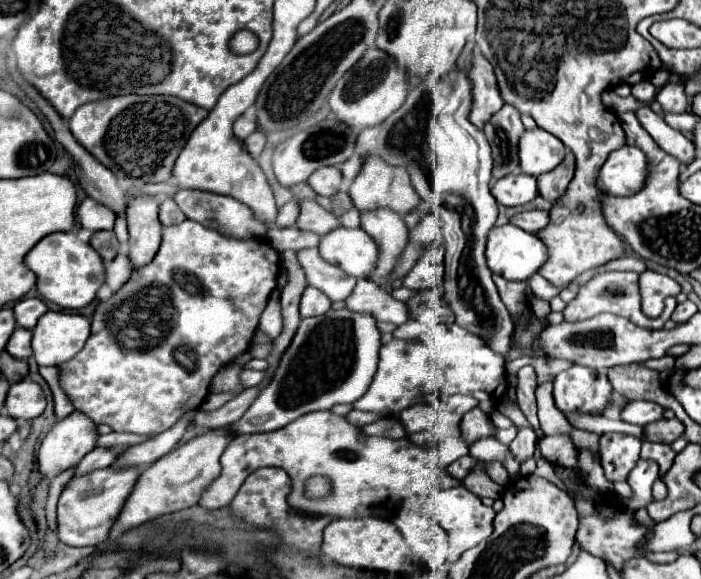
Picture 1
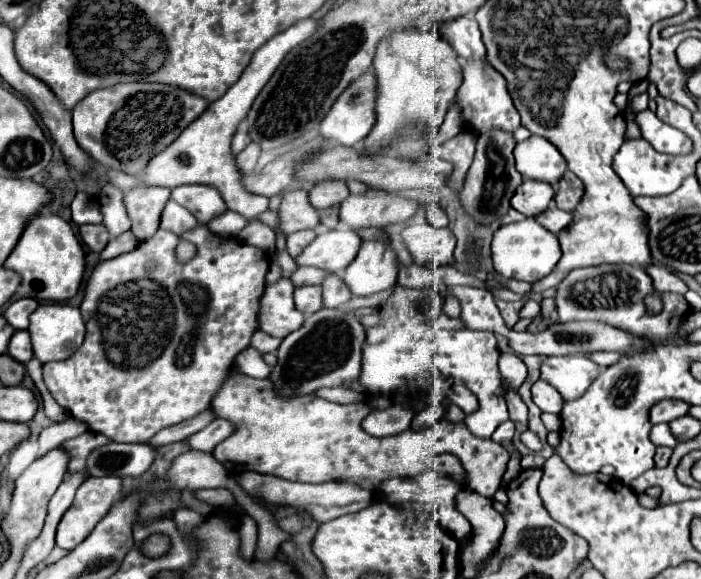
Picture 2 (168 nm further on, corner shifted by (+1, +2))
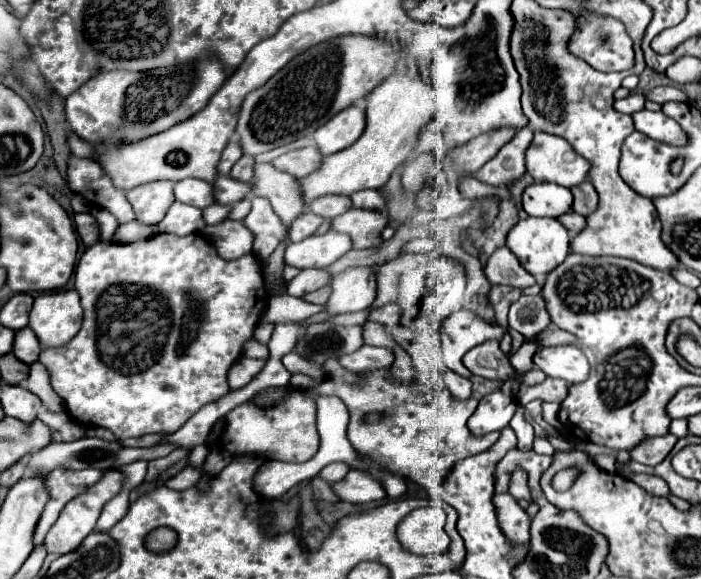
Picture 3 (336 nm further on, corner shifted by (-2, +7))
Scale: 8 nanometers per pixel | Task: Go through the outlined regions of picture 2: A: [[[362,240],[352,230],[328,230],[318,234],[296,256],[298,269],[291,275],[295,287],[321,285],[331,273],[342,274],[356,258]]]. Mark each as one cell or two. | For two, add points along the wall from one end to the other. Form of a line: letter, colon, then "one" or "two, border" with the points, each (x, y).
A: two, border (298, 267), (300, 265), (310, 265), (322, 268), (330, 273)

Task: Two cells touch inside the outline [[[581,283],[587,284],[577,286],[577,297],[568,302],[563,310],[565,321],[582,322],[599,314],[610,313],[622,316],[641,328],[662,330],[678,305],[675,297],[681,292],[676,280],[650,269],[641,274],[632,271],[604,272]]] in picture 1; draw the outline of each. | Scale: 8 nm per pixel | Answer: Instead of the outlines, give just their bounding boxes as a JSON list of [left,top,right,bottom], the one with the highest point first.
[[639,269,681,317],[563,271,678,330]]

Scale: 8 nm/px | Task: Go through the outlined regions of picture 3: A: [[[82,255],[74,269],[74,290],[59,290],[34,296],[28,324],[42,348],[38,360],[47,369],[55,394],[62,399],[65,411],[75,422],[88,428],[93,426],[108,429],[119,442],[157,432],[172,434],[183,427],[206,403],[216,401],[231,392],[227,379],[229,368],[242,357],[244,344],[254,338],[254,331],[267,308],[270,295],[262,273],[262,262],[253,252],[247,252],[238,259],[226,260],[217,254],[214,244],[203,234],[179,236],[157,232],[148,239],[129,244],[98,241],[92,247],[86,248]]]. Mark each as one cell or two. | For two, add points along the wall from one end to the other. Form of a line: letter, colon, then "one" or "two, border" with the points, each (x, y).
A: two, border (74, 290), (79, 296), (83, 312), (80, 329), (62, 347), (42, 349)

